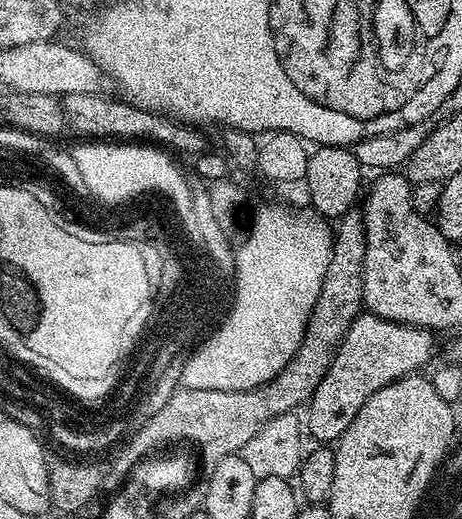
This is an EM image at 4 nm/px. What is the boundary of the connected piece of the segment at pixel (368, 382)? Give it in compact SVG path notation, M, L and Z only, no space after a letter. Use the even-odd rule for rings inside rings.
M369 311L359 313L352 327L348 327L348 335L344 335L342 345L336 351L324 379L320 379L320 387L316 387L309 399L308 408L305 410L306 417L304 416L304 425L309 436L311 433L318 443L337 442L338 438L344 435L344 431L348 431L348 423L356 419L360 407L364 407L364 403L372 394L383 389L385 385L391 385L393 381L425 370L422 368L434 357L434 337L435 334L431 330L421 329L419 325L401 325Z

